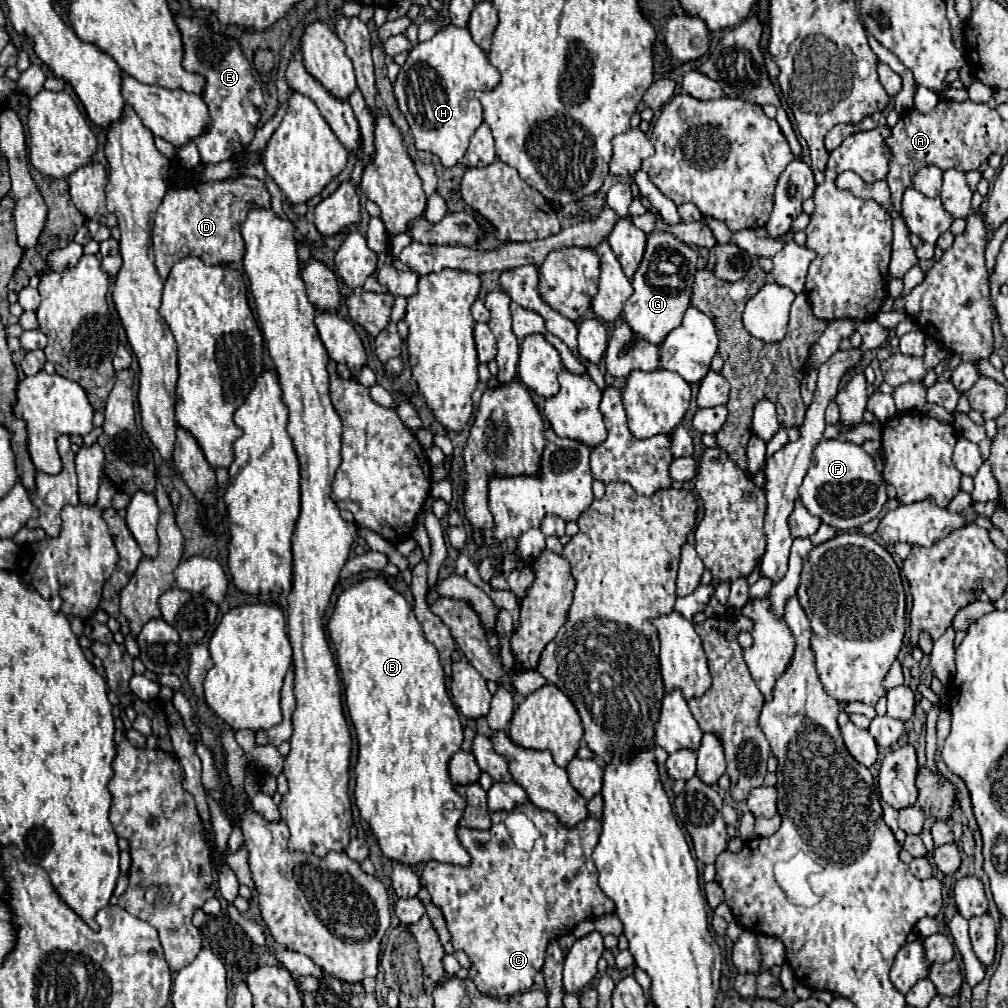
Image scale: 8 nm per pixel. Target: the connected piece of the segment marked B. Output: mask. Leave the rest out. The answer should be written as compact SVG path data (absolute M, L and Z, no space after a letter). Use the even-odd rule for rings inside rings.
M368 577L340 593L326 627L336 647L336 659L346 687L346 705L360 747L354 769L354 799L362 819L368 821L378 837L382 853L404 865L416 865L430 859L470 865L470 855L456 837L456 827L466 803L454 791L448 775L448 761L460 751L462 723L446 691L438 651L424 639L424 631L414 617L410 603L400 591L392 589L384 577Z

